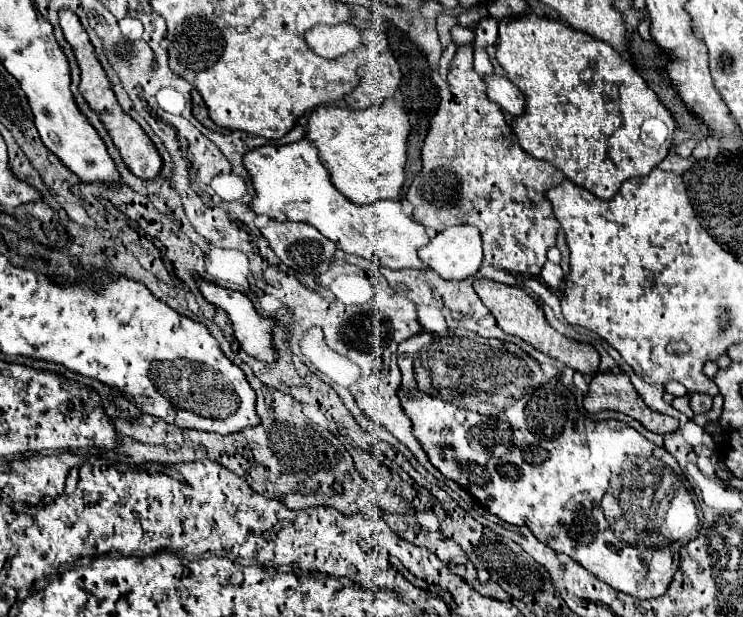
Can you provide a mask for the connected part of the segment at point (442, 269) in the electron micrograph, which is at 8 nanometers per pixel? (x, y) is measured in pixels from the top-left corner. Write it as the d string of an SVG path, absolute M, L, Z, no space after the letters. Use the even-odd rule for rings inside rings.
M473 225L449 227L419 249L419 259L447 281L473 277L483 261L479 229Z

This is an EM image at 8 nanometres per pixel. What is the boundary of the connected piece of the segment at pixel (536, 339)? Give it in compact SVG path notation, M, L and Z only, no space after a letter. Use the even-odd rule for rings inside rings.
M475 279L473 287L477 291L477 295L481 297L481 301L485 303L485 307L491 311L491 315L497 319L497 325L509 333L509 335L517 335L523 341L527 341L529 345L533 345L535 349L543 351L545 355L565 363L567 367L583 373L583 375L593 375L597 373L599 361L597 361L597 351L595 347L587 345L587 343L579 343L575 339L569 339L561 333L557 333L545 319L543 309L525 293L525 289L521 287L511 287L505 283L497 283L497 281L489 281L489 279Z

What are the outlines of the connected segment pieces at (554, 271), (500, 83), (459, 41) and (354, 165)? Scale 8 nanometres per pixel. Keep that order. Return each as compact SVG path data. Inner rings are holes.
M547 261L547 263L543 265L543 269L541 269L541 279L545 281L545 285L557 289L557 287L561 285L561 281L563 281L563 271L561 271L559 265Z
M491 75L483 79L487 83L487 97L495 101L503 111L513 117L521 117L525 113L525 95L501 75Z
M455 25L455 27L451 29L451 37L453 37L453 43L455 43L455 45L463 45L463 43L467 43L467 41L473 41L475 33L473 33L473 29L469 29L469 27Z
M389 97L383 105L371 105L357 111L335 105L317 107L309 117L307 137L317 145L333 185L353 203L369 205L381 199L401 199L411 129L403 103Z

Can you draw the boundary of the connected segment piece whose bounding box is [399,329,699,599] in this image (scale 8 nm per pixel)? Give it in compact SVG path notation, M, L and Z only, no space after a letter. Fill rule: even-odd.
M449 329L443 333L419 333L415 337L409 337L399 345L399 369L403 373L399 399L405 413L413 421L413 435L427 451L429 461L445 477L457 481L467 493L471 493L487 511L491 511L499 519L519 527L527 525L541 543L549 545L557 553L569 555L571 559L575 559L579 565L583 565L587 571L591 571L595 577L605 581L613 589L627 593L635 599L655 599L665 595L665 591L673 581L673 573L679 571L679 549L687 545L687 541L693 541L699 535L699 517L697 517L697 507L693 503L689 479L667 449L653 445L649 439L645 439L627 423L621 423L615 419L605 419L601 423L591 421L587 415L583 415L577 409L573 393L561 381L545 377L541 371L541 365L535 363L535 359L529 353L525 353L519 347L513 347L513 351L509 351L503 341L485 339L469 329ZM609 489L611 489L609 503L603 503L603 497L607 495Z

